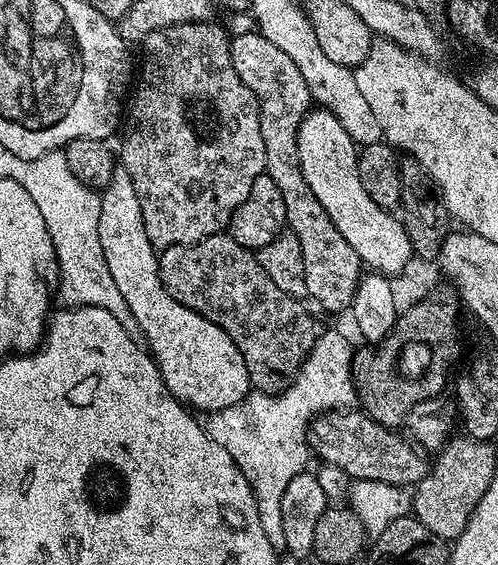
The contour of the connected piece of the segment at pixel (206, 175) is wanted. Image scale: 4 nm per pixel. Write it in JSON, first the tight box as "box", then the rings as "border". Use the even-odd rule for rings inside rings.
{"box":[120,21,266,248],"border":[[[217,21],[189,22],[176,24],[168,28],[160,28],[152,32],[140,44],[142,50],[142,75],[138,78],[138,91],[133,91],[134,107],[129,107],[124,118],[126,135],[122,138],[122,154],[120,150],[120,166],[128,172],[132,184],[136,188],[136,196],[140,196],[140,212],[144,216],[144,232],[148,232],[148,240],[156,248],[175,246],[176,244],[192,244],[204,240],[213,234],[223,233],[230,225],[232,212],[240,204],[244,204],[248,192],[252,188],[252,180],[264,173],[266,153],[264,152],[264,136],[260,136],[260,108],[256,96],[240,80],[236,68],[232,68],[230,59],[230,38],[227,31],[217,26]]]}

